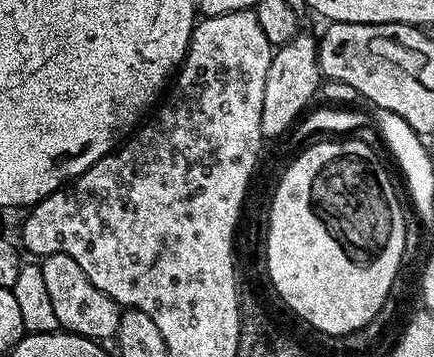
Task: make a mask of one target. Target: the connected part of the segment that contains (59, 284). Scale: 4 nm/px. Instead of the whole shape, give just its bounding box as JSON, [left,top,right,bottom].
[39,254,122,340]

